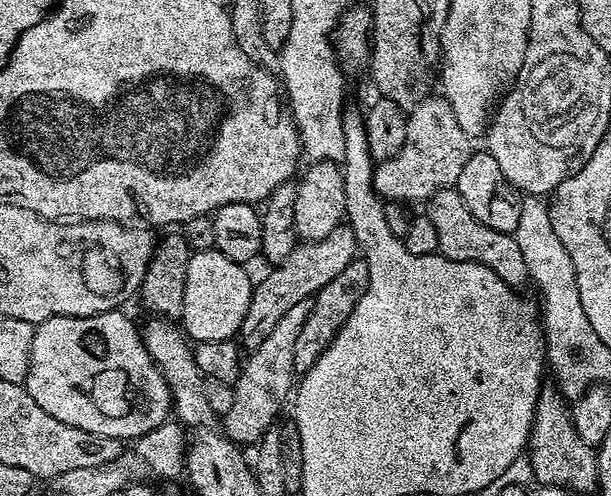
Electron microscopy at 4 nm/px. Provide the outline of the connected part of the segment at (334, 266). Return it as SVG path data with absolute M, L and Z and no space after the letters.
M349 224L338 226L328 236L315 242L303 241L295 246L294 251L287 256L284 261L277 263L274 270L262 283L253 287L248 304L248 312L242 321L240 331L240 342L247 351L255 350L272 332L274 325L280 321L280 316L288 312L288 308L301 302L313 299L328 280L333 280L335 276L340 276L348 264L352 264L359 257L360 251L358 241L352 232Z

